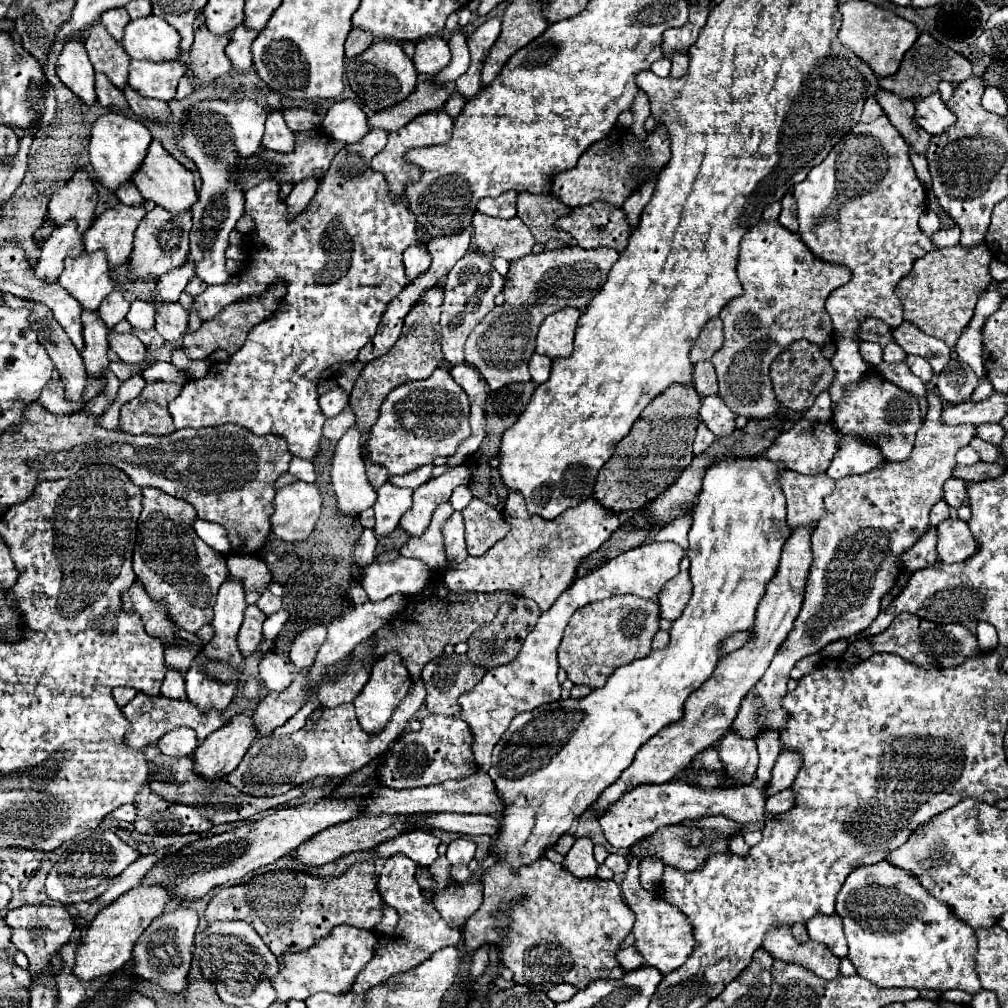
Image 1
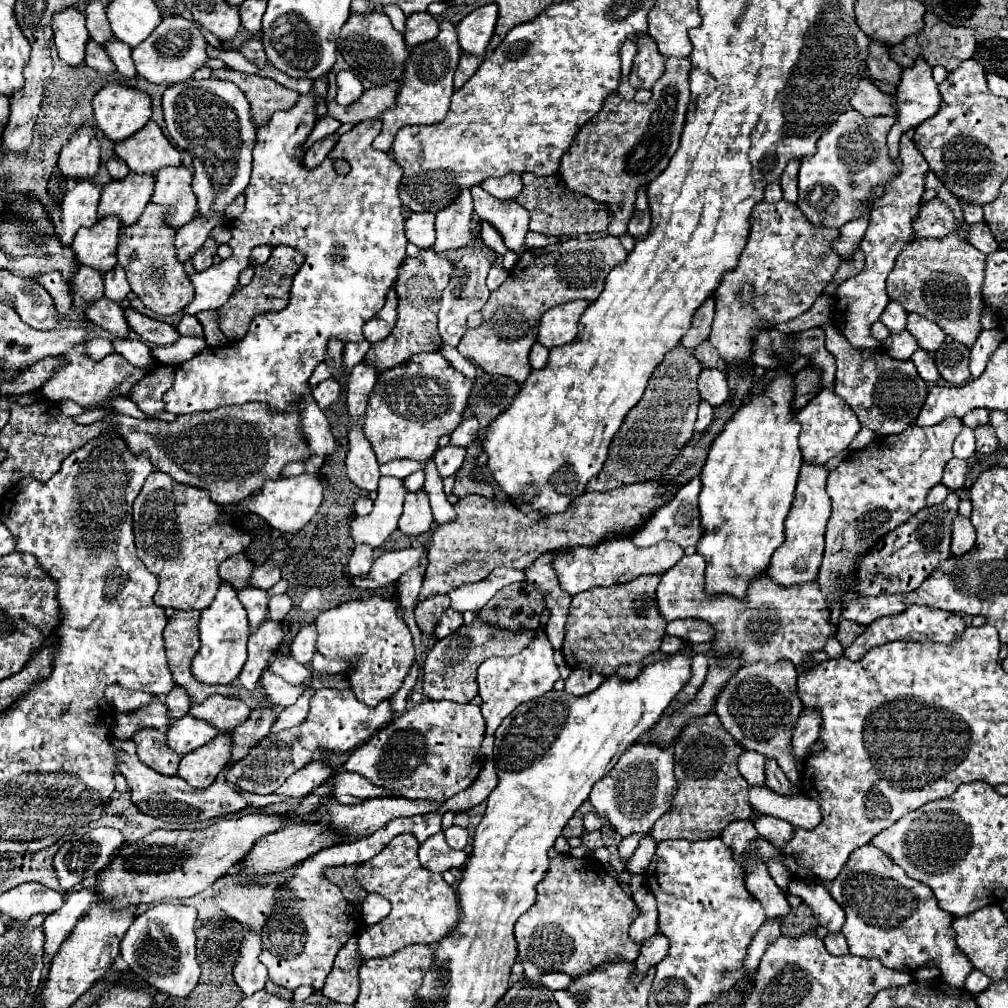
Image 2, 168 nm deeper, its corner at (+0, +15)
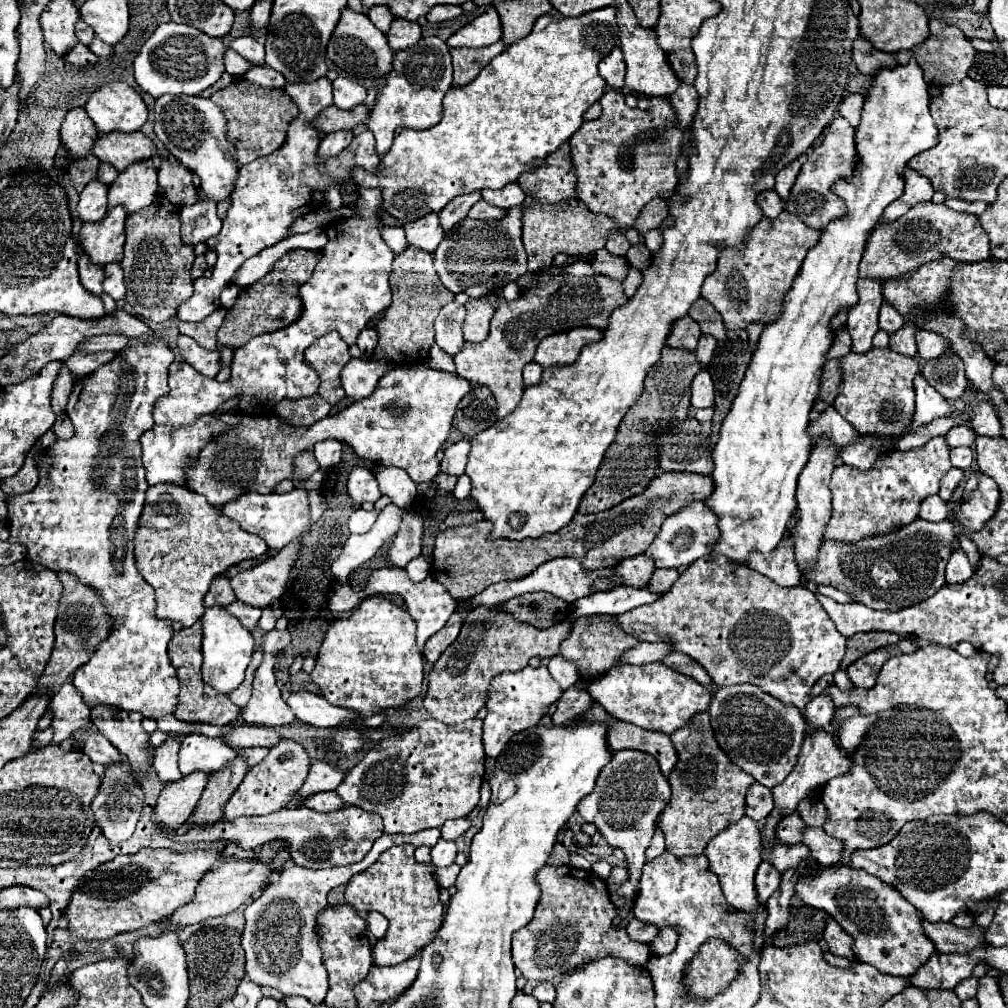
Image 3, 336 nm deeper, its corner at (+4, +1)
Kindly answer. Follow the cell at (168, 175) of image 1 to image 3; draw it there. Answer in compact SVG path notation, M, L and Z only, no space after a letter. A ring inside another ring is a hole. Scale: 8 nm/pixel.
M137 131L131 135L99 135L93 155L97 155L103 163L113 165L117 171L125 171L137 161L149 161L157 157L159 151L149 137Z

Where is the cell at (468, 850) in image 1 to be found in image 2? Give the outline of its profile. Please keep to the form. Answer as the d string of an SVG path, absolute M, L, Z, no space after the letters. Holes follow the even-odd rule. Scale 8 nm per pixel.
M453 825L453 827L445 829L445 841L451 849L463 849L467 845L467 839L469 839L469 835L467 835L467 829L463 829L463 827Z

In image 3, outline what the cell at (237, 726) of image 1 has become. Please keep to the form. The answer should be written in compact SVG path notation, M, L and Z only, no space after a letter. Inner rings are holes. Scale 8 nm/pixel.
M195 771L193 775L185 775L181 781L167 783L157 799L153 821L159 827L169 829L177 829L179 825L183 825L197 807L205 785L207 775L203 771Z

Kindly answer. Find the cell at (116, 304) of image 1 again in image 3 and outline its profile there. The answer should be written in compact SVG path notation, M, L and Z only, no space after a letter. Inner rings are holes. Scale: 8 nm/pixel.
M111 263L105 267L105 281L103 281L103 291L113 297L115 301L125 297L125 285L123 285L123 271L117 263Z

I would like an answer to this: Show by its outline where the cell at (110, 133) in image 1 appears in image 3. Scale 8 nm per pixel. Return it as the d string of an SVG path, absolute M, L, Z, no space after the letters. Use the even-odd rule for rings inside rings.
M107 83L95 91L85 111L95 123L97 131L107 135L113 131L133 133L139 131L147 121L147 105L141 95L127 83Z

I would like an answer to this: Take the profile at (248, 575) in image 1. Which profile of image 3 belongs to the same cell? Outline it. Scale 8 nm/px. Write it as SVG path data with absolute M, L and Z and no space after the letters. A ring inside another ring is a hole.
M225 575L215 577L209 591L207 591L207 595L205 595L205 607L211 607L211 605L227 607L233 601L235 601L235 593L231 589L229 577L225 577Z

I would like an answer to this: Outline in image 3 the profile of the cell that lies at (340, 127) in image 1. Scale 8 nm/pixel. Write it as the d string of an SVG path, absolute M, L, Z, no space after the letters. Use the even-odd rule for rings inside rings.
M337 77L333 81L333 105L335 107L353 109L355 105L363 103L365 97L367 97L367 91L359 83L347 77Z

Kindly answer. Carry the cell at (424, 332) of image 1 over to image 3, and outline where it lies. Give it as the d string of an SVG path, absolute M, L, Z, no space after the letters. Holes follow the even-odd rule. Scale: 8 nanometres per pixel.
M407 247L401 255L393 261L391 271L391 289L393 289L393 303L385 311L383 319L377 325L379 345L373 351L373 359L387 359L397 365L417 365L425 363L429 357L433 341L433 321L445 303L451 303L455 295L443 287L435 267L433 255L419 251L417 247Z

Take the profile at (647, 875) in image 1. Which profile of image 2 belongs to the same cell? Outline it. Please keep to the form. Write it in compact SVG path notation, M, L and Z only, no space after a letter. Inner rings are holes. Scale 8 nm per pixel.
M715 711L707 713L705 717L691 719L677 737L673 751L677 791L671 799L671 809L655 823L649 833L655 841L713 839L719 837L727 823L737 819L751 819L755 815L747 801L749 785L743 781L737 769L741 745L723 729Z

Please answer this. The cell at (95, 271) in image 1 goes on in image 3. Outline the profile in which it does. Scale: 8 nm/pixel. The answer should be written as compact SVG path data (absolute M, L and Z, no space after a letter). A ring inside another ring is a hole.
M113 207L99 223L83 225L79 231L79 247L91 259L91 263L105 267L109 263L121 263L123 259L123 227L127 213L123 207Z

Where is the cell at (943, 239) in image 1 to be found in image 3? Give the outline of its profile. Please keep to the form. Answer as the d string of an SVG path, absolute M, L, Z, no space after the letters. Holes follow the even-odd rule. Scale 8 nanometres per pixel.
M927 201L915 205L897 221L879 225L871 231L867 249L859 263L859 277L879 277L881 281L887 281L889 277L911 273L917 265L935 261L939 257L951 257L959 263L985 261L987 257L991 257L989 237L975 215L955 213L943 203L935 205Z

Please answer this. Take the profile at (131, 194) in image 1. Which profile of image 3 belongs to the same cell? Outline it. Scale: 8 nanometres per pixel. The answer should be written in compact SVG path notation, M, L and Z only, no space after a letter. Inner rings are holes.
M101 163L99 165L99 173L97 173L97 179L101 181L101 183L105 183L105 185L111 185L115 179L117 179L117 171L115 171L115 167L111 167L109 163Z

